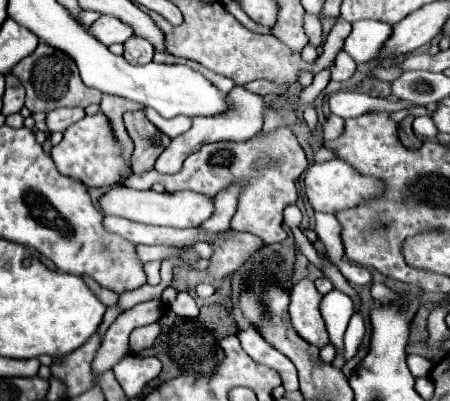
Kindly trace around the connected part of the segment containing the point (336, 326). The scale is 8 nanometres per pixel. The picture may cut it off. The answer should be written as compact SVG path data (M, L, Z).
M332 290L328 292L322 302L320 302L320 312L322 312L322 318L326 322L326 328L328 328L328 334L330 334L330 340L334 342L334 346L338 348L338 354L336 358L332 360L332 364L336 364L338 368L344 366L344 360L342 360L342 338L344 338L344 330L348 326L348 320L350 316L354 314L354 306L352 306L352 300L340 292L340 290Z

